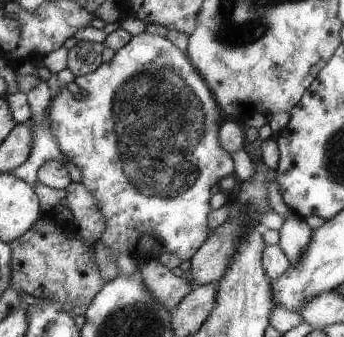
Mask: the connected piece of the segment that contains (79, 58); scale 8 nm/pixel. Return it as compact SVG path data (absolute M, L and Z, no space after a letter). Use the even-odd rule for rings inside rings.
M76 41L67 50L67 68L74 77L91 73L102 64L100 53L104 45L94 41Z

